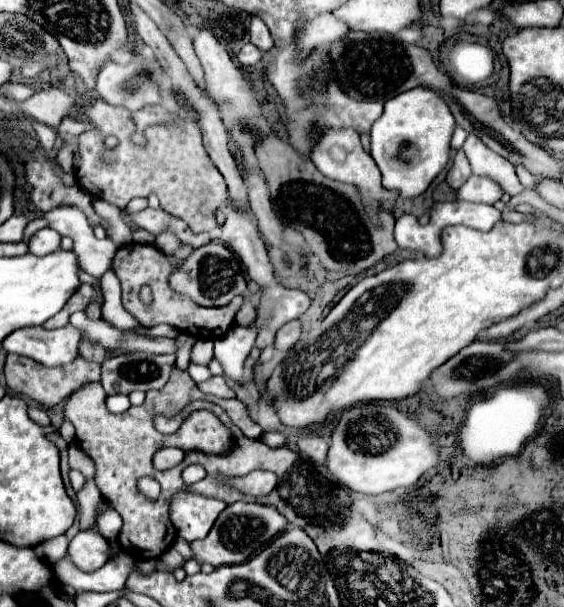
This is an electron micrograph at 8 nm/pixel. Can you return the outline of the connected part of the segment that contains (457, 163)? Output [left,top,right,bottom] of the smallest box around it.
[445,149,471,189]

